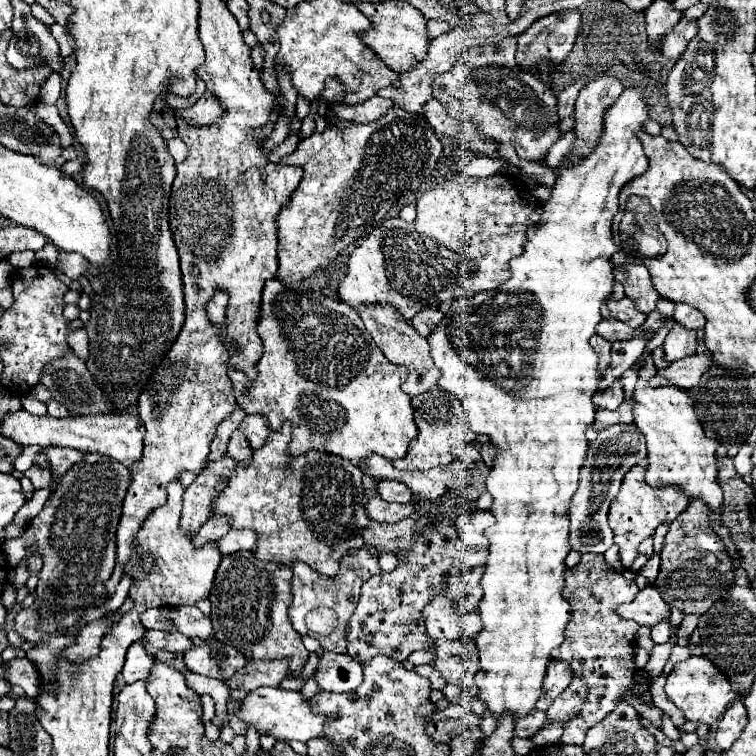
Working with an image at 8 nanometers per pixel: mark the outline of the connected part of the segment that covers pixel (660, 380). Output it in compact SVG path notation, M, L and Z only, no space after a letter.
M691 355L687 359L675 361L669 367L661 369L653 379L651 387L679 387L679 389L691 389L699 383L701 375L709 369L711 355Z

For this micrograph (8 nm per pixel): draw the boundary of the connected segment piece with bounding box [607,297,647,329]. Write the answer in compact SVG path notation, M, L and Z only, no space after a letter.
M627 297L621 299L621 301L607 301L607 309L611 313L611 317L615 317L617 321L623 321L627 323L629 327L637 329L645 323L645 315L639 315L639 311L635 311L635 303L631 303Z

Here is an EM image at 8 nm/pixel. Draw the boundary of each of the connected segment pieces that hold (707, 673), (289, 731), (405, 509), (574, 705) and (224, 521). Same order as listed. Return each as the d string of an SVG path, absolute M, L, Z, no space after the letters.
M701 655L681 661L669 673L665 693L683 711L687 721L703 723L707 727L715 727L715 723L723 717L725 709L735 701L735 691L731 689L731 683L727 683L727 677L713 663L709 663L709 659L703 659Z
M259 687L251 693L247 693L245 699L239 701L237 713L235 713L245 725L253 725L259 735L271 735L279 741L303 741L317 737L323 727L325 719L321 715L315 715L309 707L309 701L303 699L303 695L297 691L285 691L281 687Z
M381 497L371 499L365 507L367 507L367 515L371 515L371 519L379 523L397 523L405 517L411 517L413 513L419 513L415 503L405 503L405 505L387 503Z
M573 679L571 685L551 703L551 707L545 711L547 721L557 721L557 723L565 723L567 719L575 717L579 713L579 707L583 707L583 695L585 695L585 687L581 679Z
M209 517L207 523L199 529L199 535L193 539L195 547L203 547L205 543L221 539L229 529L229 517Z

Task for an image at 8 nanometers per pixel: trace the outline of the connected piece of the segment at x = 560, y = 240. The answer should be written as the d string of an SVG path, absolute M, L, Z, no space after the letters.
M627 87L623 91L623 95L619 97L619 101L607 109L605 115L605 131L603 137L599 139L597 147L591 151L591 155L587 159L583 159L579 165L571 165L563 171L559 171L559 183L551 189L553 195L551 199L543 205L543 213L541 213L541 221L537 225L533 225L527 231L527 239L523 245L523 253L519 257L515 257L511 261L511 279L505 281L499 289L493 291L483 291L477 293L475 297L469 299L457 299L451 307L451 311L445 315L443 323L439 323L439 327L435 327L435 331L429 335L429 345L431 345L431 357L435 361L435 365L441 371L441 379L439 379L439 387L443 387L445 391L455 393L467 407L469 413L469 425L475 433L485 433L491 439L491 445L497 447L497 457L493 461L491 473L485 479L485 487L493 497L493 505L491 505L491 513L495 515L495 525L489 527L485 531L487 539L489 539L489 557L485 561L485 573L479 581L479 585L483 587L483 599L479 603L481 609L481 621L483 621L483 631L477 635L475 645L479 649L479 673L475 675L475 683L479 687L479 699L493 711L495 719L499 719L503 715L503 711L511 711L513 719L519 719L521 715L527 715L527 711L531 711L541 695L541 683L543 683L543 675L547 671L547 663L549 663L549 651L559 647L563 643L563 631L565 625L571 619L571 605L563 599L561 591L563 591L563 573L565 573L565 557L571 551L571 547L567 547L567 527L569 527L569 517L565 513L565 509L569 509L571 497L575 495L577 487L579 487L579 473L581 467L585 465L585 457L587 457L587 449L589 449L589 441L585 437L585 429L595 421L595 405L591 401L591 395L599 389L599 369L597 369L597 355L593 351L593 347L589 345L589 337L595 333L595 327L599 325L601 317L601 305L603 301L611 295L613 291L613 267L609 257L617 251L617 245L613 243L613 233L611 233L611 223L615 213L619 211L619 193L623 189L625 183L629 183L633 177L643 175L643 171L647 171L647 157L643 155L643 147L639 143L639 139L635 137L635 133L639 133L639 129L643 129L643 121L649 119L647 113L647 105L643 99L643 89L641 87Z

